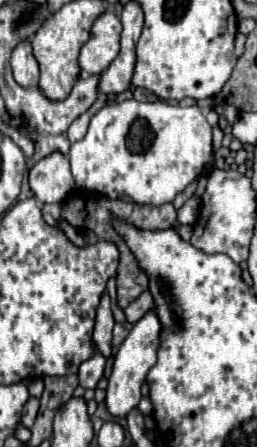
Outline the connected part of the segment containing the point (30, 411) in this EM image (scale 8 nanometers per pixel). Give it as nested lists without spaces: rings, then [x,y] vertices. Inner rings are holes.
[[[30,397],[28,403],[24,405],[24,411],[22,411],[22,425],[24,425],[26,429],[32,427],[34,419],[36,419],[36,415],[38,415],[38,407],[40,407],[40,403],[38,403],[38,399],[34,399],[34,397]]]

